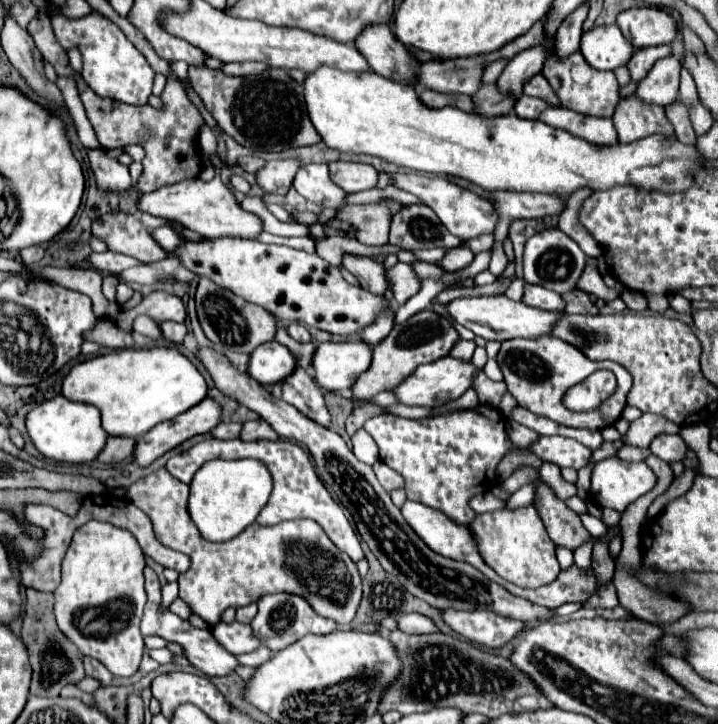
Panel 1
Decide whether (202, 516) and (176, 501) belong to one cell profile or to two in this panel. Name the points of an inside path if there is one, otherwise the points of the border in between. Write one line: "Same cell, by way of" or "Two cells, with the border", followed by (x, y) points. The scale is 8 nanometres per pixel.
Two cells, with the border (189, 484), (187, 512), (190, 514), (191, 522), (195, 525), (195, 528), (198, 528), (199, 536), (202, 536), (203, 540), (212, 542)

